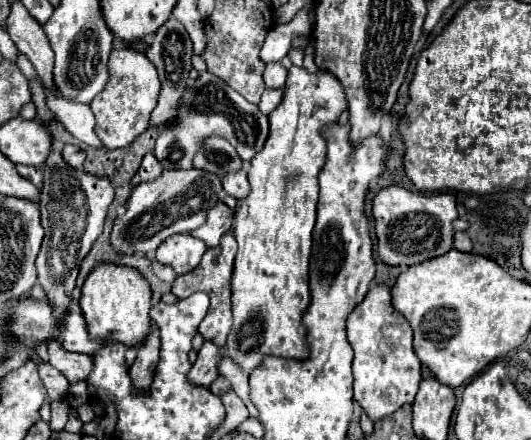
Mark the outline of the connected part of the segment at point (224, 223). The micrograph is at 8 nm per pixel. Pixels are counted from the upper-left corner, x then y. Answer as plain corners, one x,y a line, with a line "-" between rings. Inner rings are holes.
217,202
217,206
207,214
207,222
201,228
193,230
191,236
203,240
209,248
215,248
221,242
221,236
233,228
233,216
235,212
227,204

